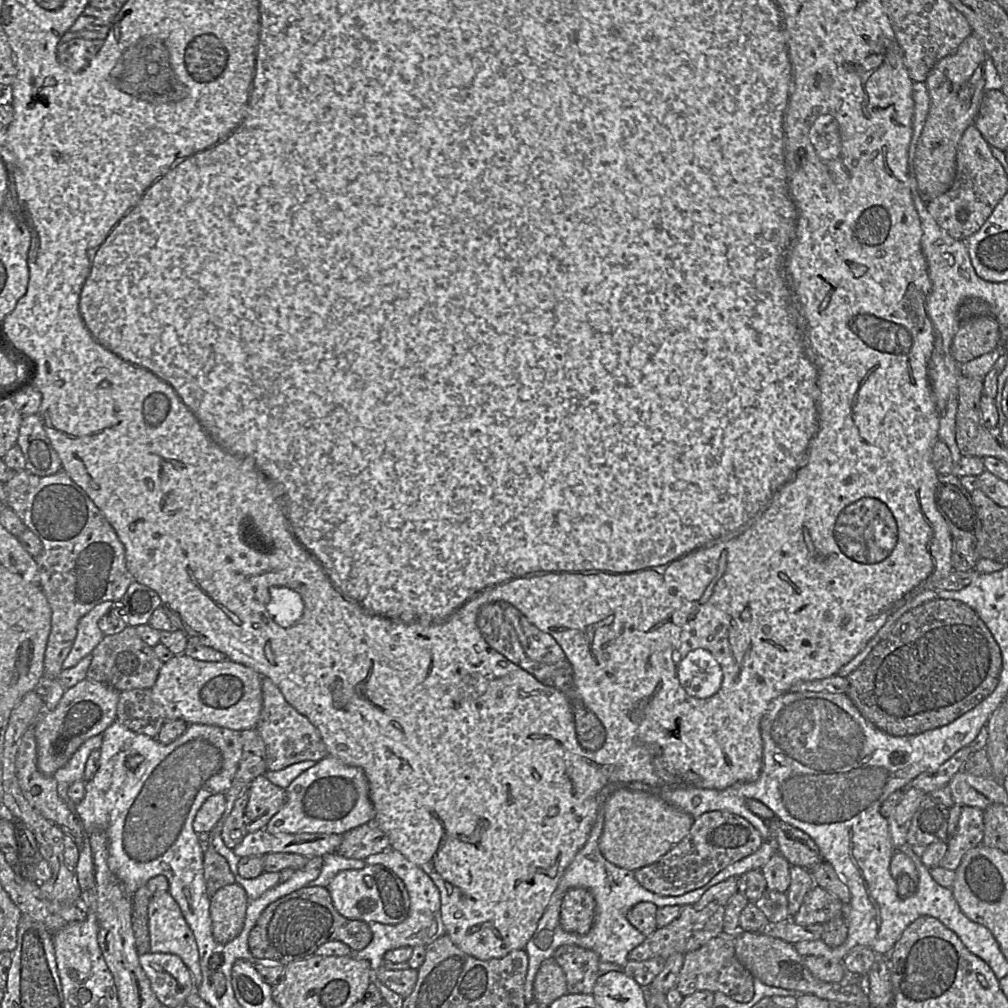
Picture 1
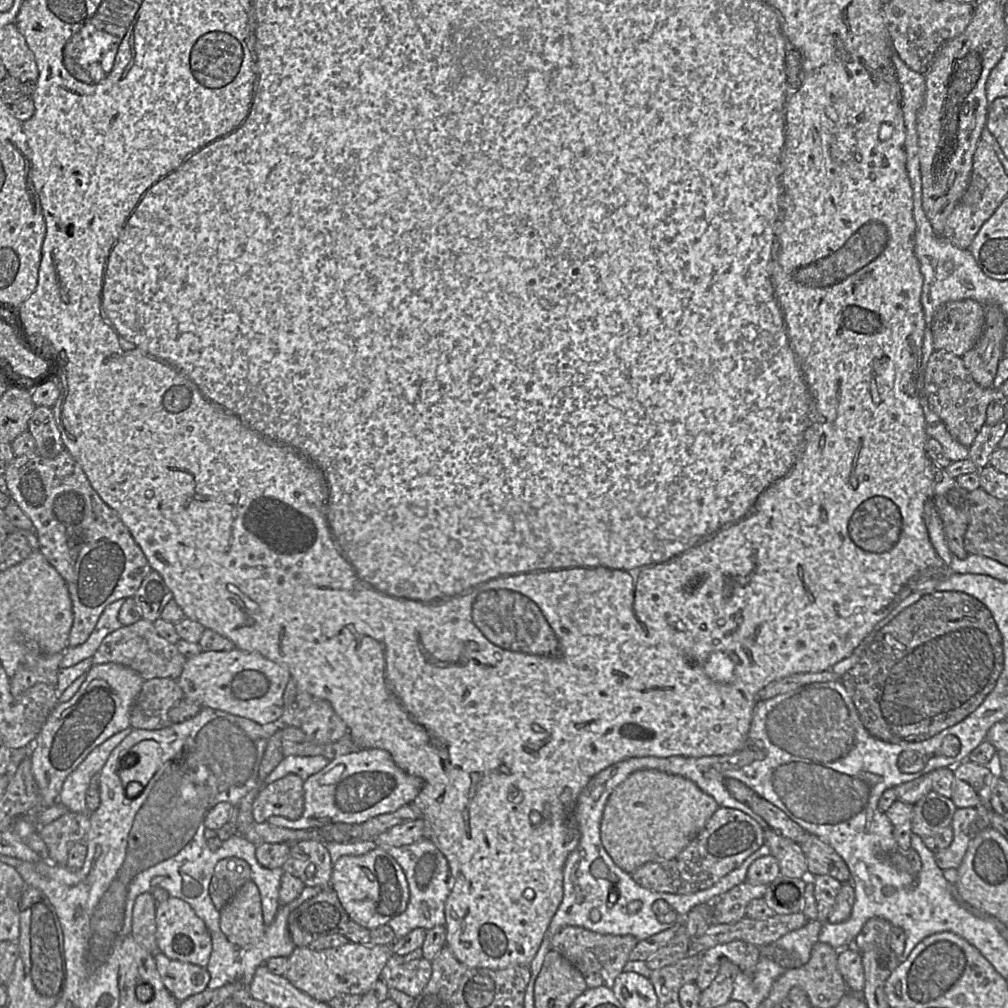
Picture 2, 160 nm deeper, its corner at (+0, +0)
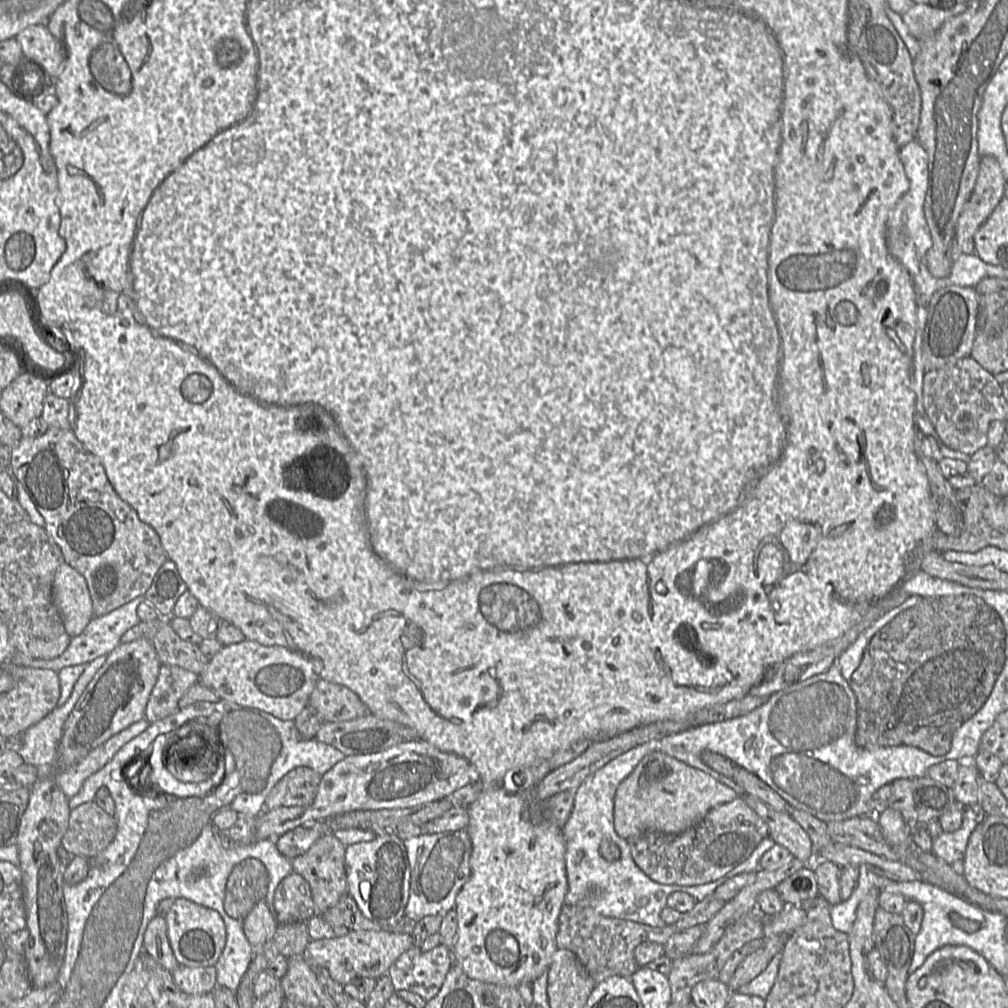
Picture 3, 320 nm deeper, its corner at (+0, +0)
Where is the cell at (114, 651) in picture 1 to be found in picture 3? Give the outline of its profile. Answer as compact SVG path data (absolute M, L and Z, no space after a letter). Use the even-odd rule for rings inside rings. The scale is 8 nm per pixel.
M168 618L141 621L121 636L120 644L140 638L153 644L161 665L178 666L199 675L209 661L198 645L182 640L175 633Z

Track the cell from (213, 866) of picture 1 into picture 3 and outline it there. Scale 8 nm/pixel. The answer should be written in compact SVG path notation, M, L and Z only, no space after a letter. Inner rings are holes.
M247 858L239 862L227 879L225 912L242 921L259 901L266 898L268 883L269 873L260 860Z

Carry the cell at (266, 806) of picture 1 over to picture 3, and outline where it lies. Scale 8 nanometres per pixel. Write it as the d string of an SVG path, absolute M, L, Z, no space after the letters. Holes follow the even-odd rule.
M309 767L291 770L271 789L265 800L265 811L311 805L316 797L321 776Z

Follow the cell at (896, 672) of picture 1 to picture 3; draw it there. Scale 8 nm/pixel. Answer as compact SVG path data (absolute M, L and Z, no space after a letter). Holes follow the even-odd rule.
M963 593L943 597L923 598L918 604L898 614L885 625L866 647L861 663L853 672L849 684L857 699L857 729L855 743L865 749L907 745L917 747L933 756L944 756L950 749L955 731L972 718L986 703L1006 661L1006 632L997 610L980 595Z

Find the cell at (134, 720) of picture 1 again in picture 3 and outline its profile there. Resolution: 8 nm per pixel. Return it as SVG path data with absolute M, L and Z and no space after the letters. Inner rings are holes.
M161 665L144 718L151 724L175 713L179 700L198 681L198 674L178 666Z

